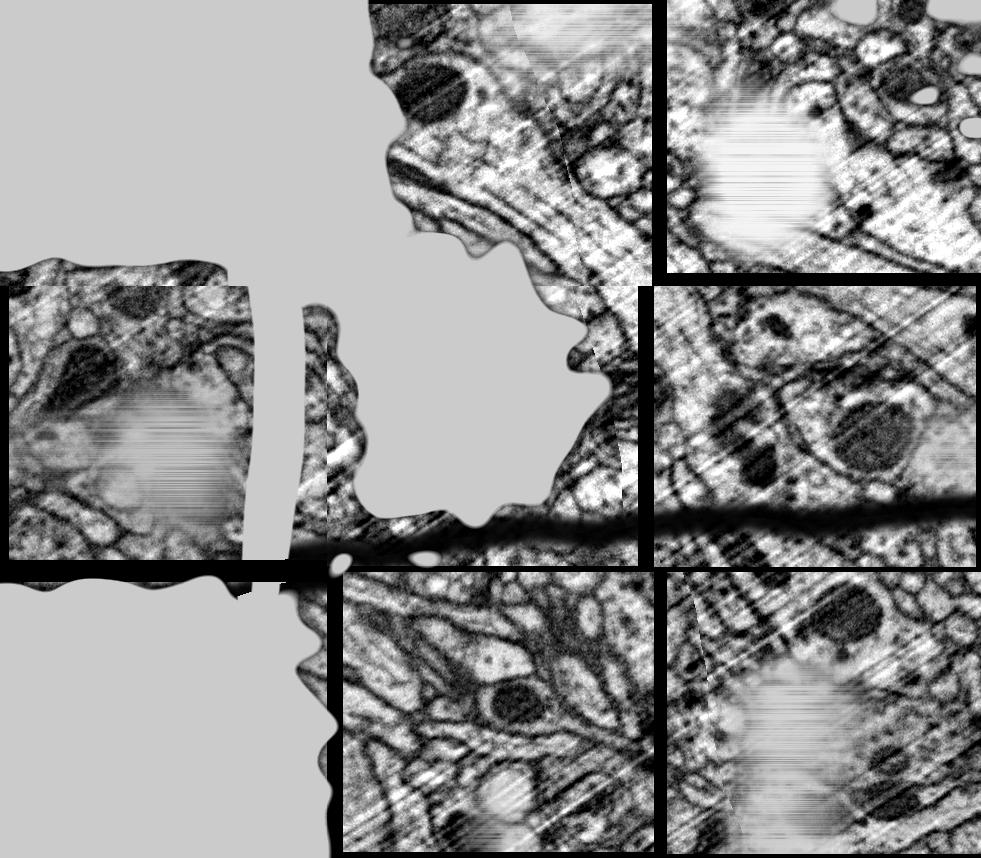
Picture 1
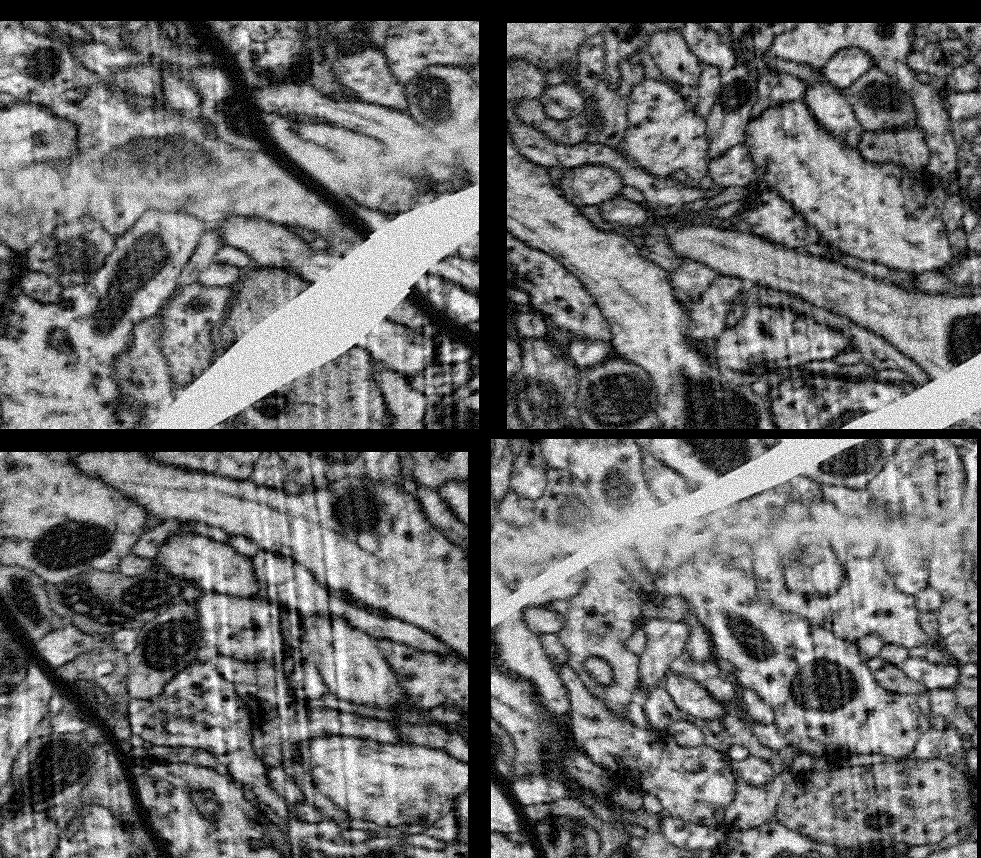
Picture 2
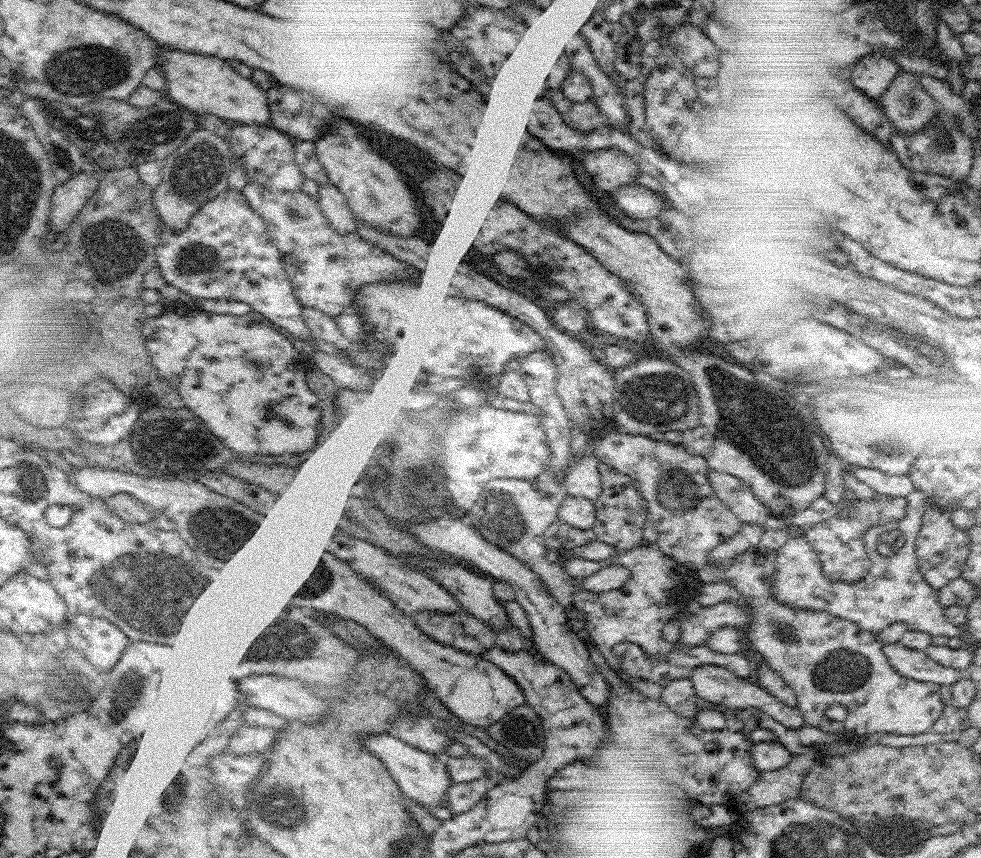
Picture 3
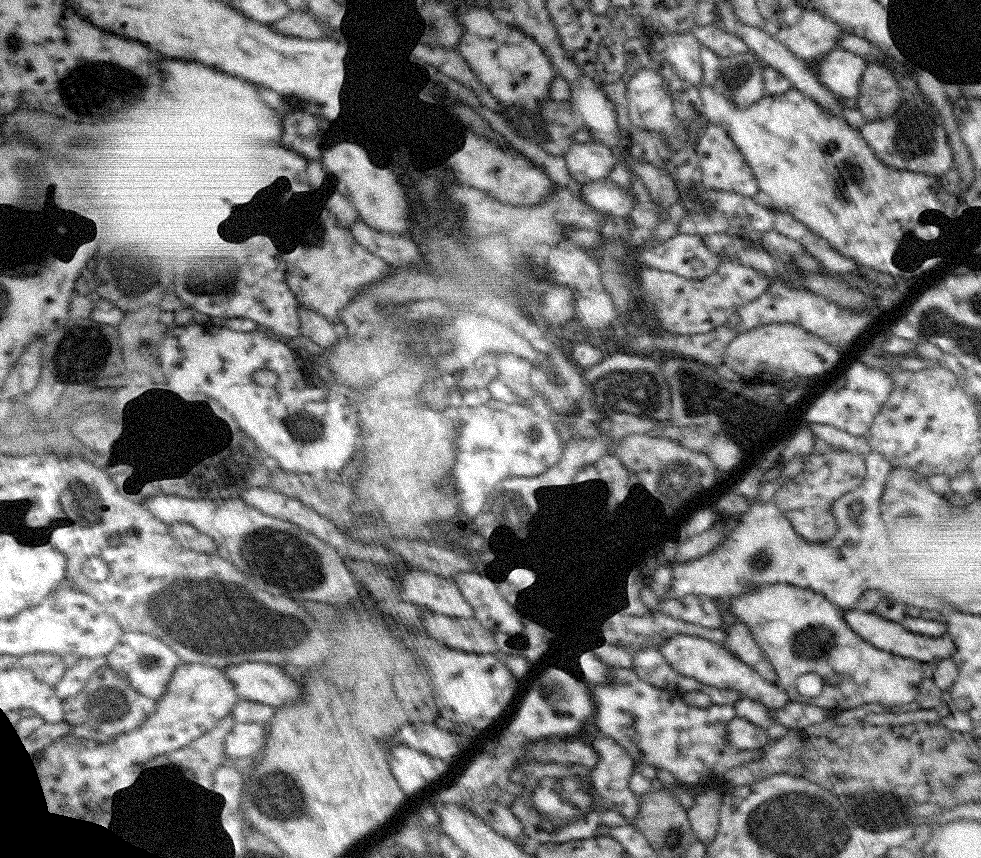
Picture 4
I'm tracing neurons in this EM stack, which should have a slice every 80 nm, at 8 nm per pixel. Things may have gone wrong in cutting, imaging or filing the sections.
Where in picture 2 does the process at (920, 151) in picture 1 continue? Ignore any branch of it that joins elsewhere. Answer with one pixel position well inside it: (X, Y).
(907, 148)

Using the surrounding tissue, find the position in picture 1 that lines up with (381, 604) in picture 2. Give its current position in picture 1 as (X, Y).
(449, 182)

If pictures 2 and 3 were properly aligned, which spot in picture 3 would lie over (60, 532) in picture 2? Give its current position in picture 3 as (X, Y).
(80, 59)

